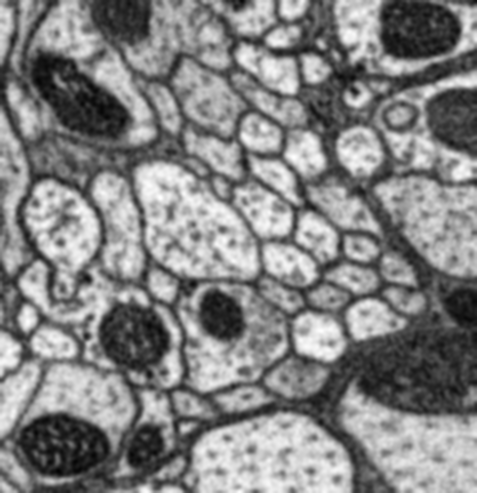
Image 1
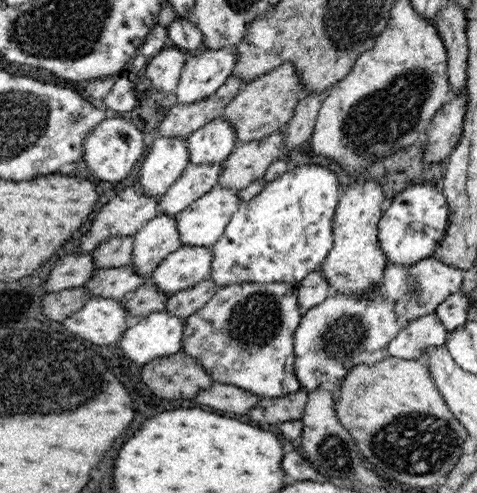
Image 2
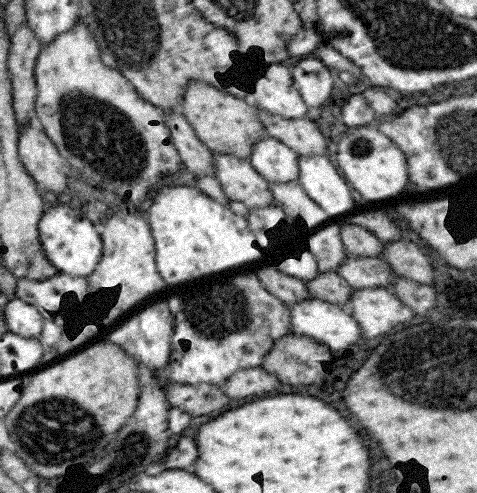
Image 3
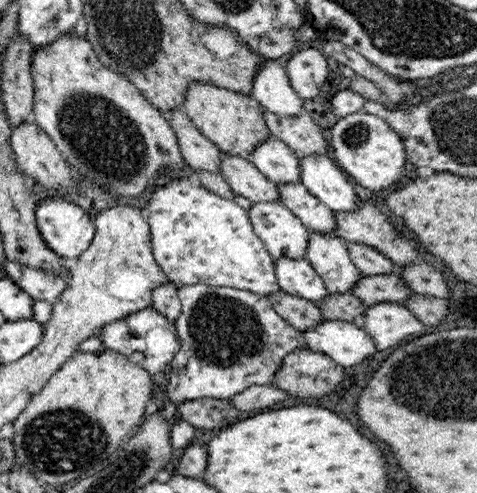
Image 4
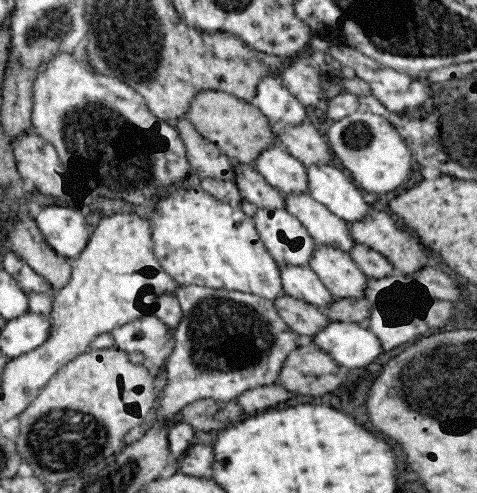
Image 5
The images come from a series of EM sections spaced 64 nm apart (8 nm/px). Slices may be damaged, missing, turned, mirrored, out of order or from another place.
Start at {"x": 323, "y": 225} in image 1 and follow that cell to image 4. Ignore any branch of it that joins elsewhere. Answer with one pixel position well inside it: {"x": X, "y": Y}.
{"x": 328, "y": 255}

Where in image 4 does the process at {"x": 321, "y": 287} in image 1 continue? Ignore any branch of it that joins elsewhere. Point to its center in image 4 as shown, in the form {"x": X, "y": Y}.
{"x": 343, "y": 307}

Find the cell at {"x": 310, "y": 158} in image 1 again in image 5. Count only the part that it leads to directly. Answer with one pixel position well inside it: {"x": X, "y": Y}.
{"x": 327, "y": 186}

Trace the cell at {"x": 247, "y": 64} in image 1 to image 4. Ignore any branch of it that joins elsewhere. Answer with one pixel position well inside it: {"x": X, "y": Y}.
{"x": 270, "y": 89}

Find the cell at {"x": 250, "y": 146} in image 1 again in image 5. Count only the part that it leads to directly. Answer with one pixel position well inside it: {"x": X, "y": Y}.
{"x": 276, "y": 166}

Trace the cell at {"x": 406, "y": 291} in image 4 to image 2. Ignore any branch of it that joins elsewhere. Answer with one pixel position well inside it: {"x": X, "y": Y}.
{"x": 114, "y": 284}

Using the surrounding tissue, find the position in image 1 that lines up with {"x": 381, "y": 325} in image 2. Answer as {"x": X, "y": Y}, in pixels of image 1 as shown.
{"x": 95, "y": 325}

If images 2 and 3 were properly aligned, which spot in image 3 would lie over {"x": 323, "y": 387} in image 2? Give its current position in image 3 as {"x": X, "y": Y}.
{"x": 147, "y": 373}

